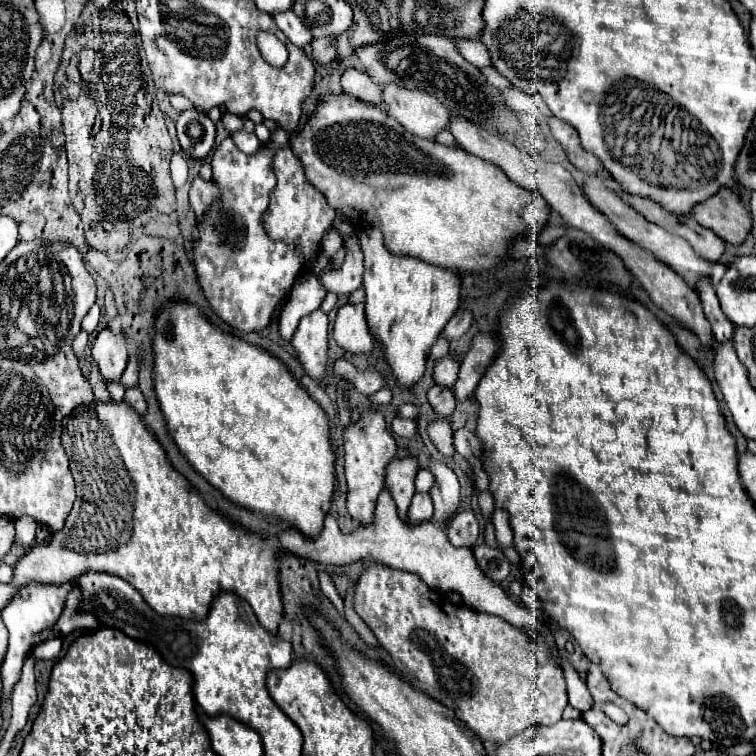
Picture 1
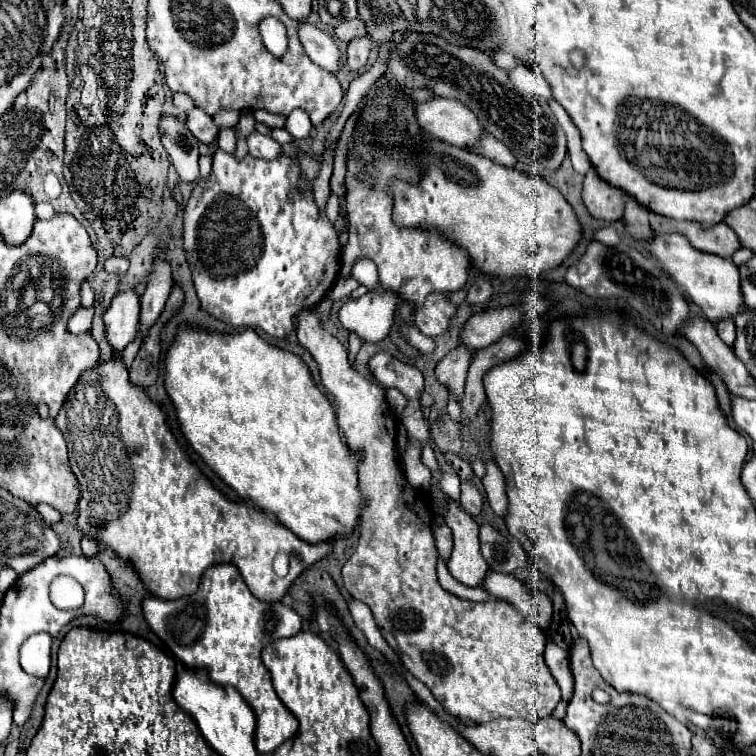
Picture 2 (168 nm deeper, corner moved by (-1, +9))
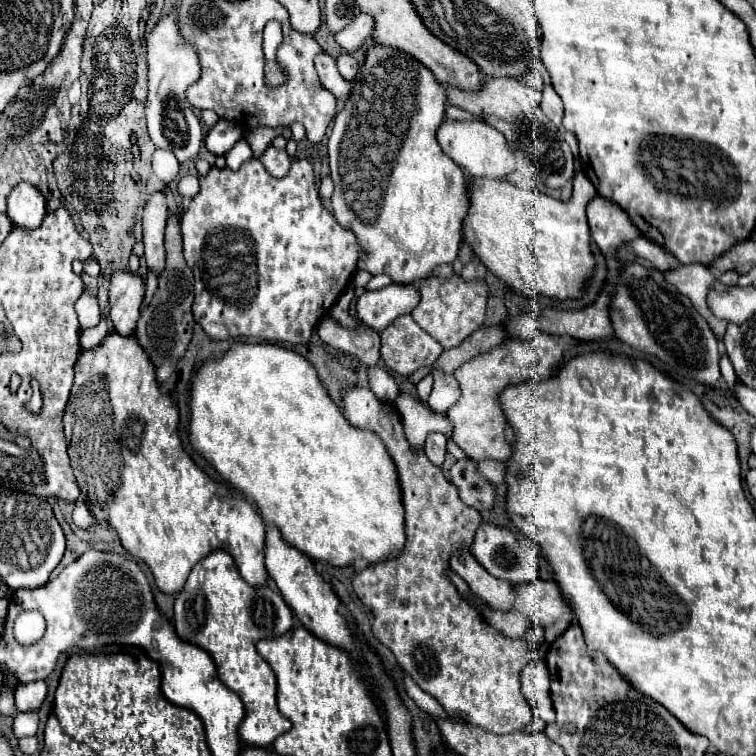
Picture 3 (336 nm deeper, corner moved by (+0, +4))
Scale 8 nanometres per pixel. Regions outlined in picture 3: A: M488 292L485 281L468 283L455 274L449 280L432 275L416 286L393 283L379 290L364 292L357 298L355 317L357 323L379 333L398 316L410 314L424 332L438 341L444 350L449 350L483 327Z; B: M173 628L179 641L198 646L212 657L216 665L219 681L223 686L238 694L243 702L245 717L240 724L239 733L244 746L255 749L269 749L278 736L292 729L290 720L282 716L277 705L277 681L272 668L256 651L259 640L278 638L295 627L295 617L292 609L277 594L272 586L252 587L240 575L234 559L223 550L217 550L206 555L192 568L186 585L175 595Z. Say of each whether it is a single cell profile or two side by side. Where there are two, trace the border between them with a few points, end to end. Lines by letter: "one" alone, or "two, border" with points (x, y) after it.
A: two, border (416, 286), (419, 300), (410, 313)
B: one

